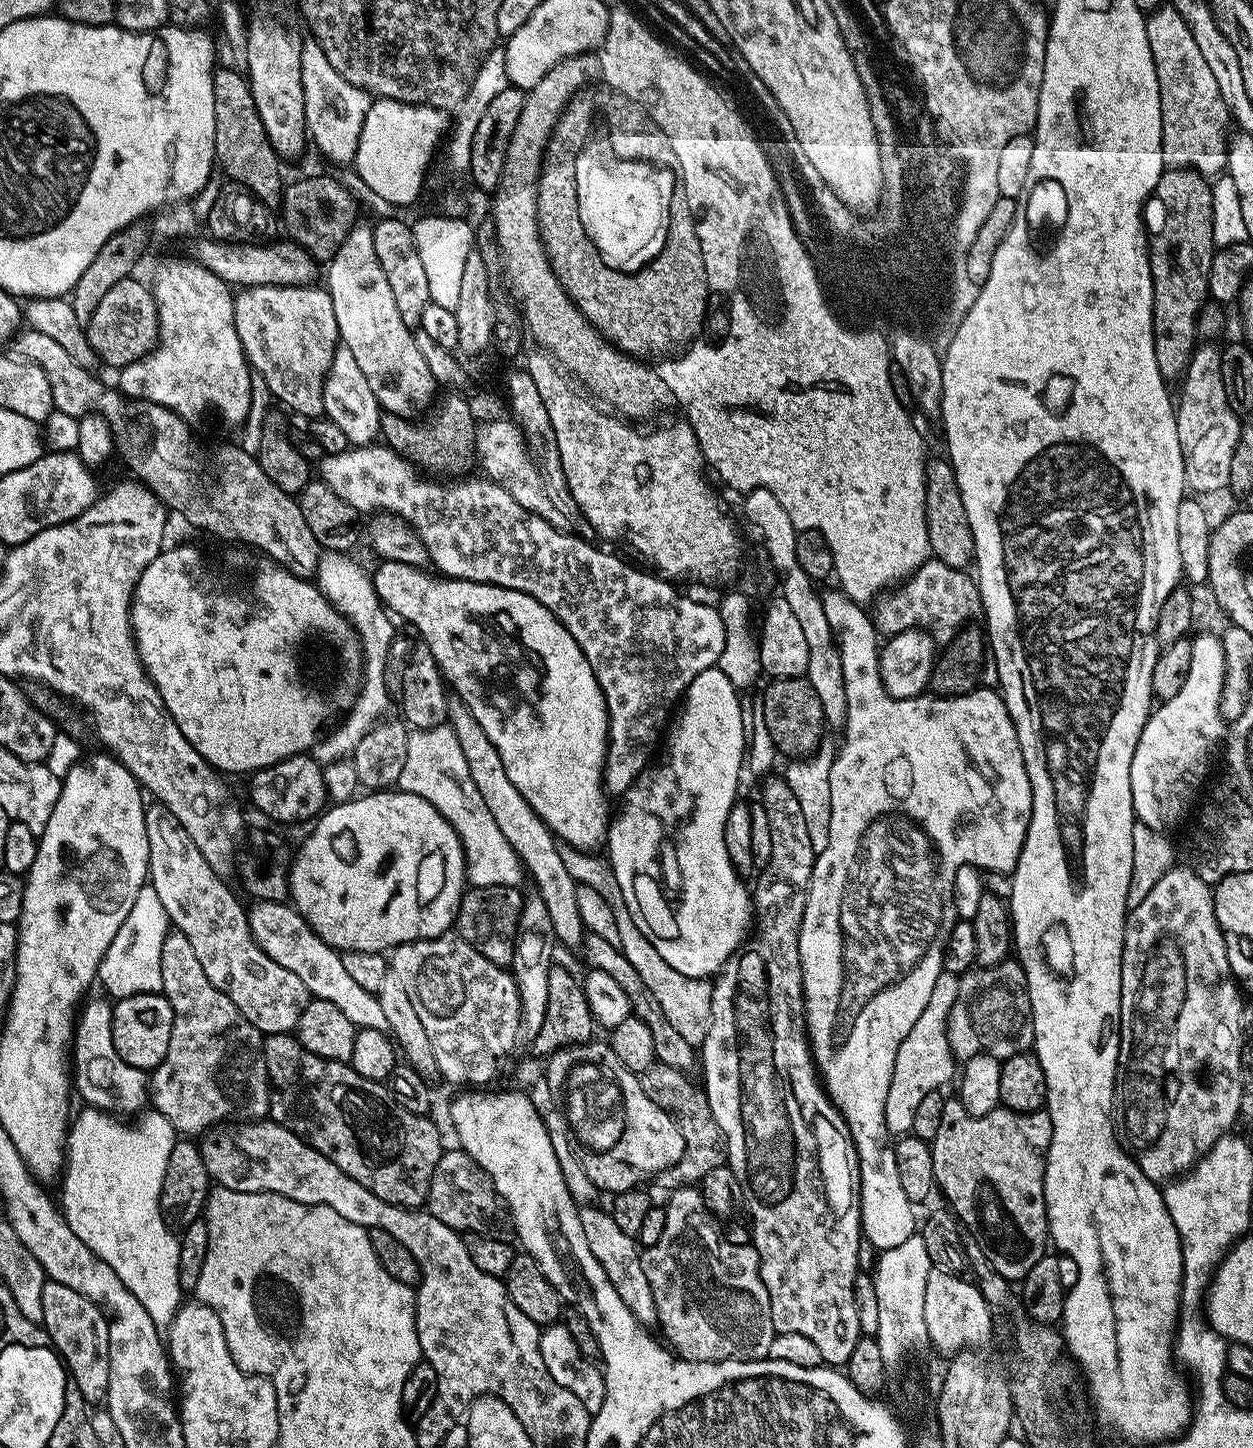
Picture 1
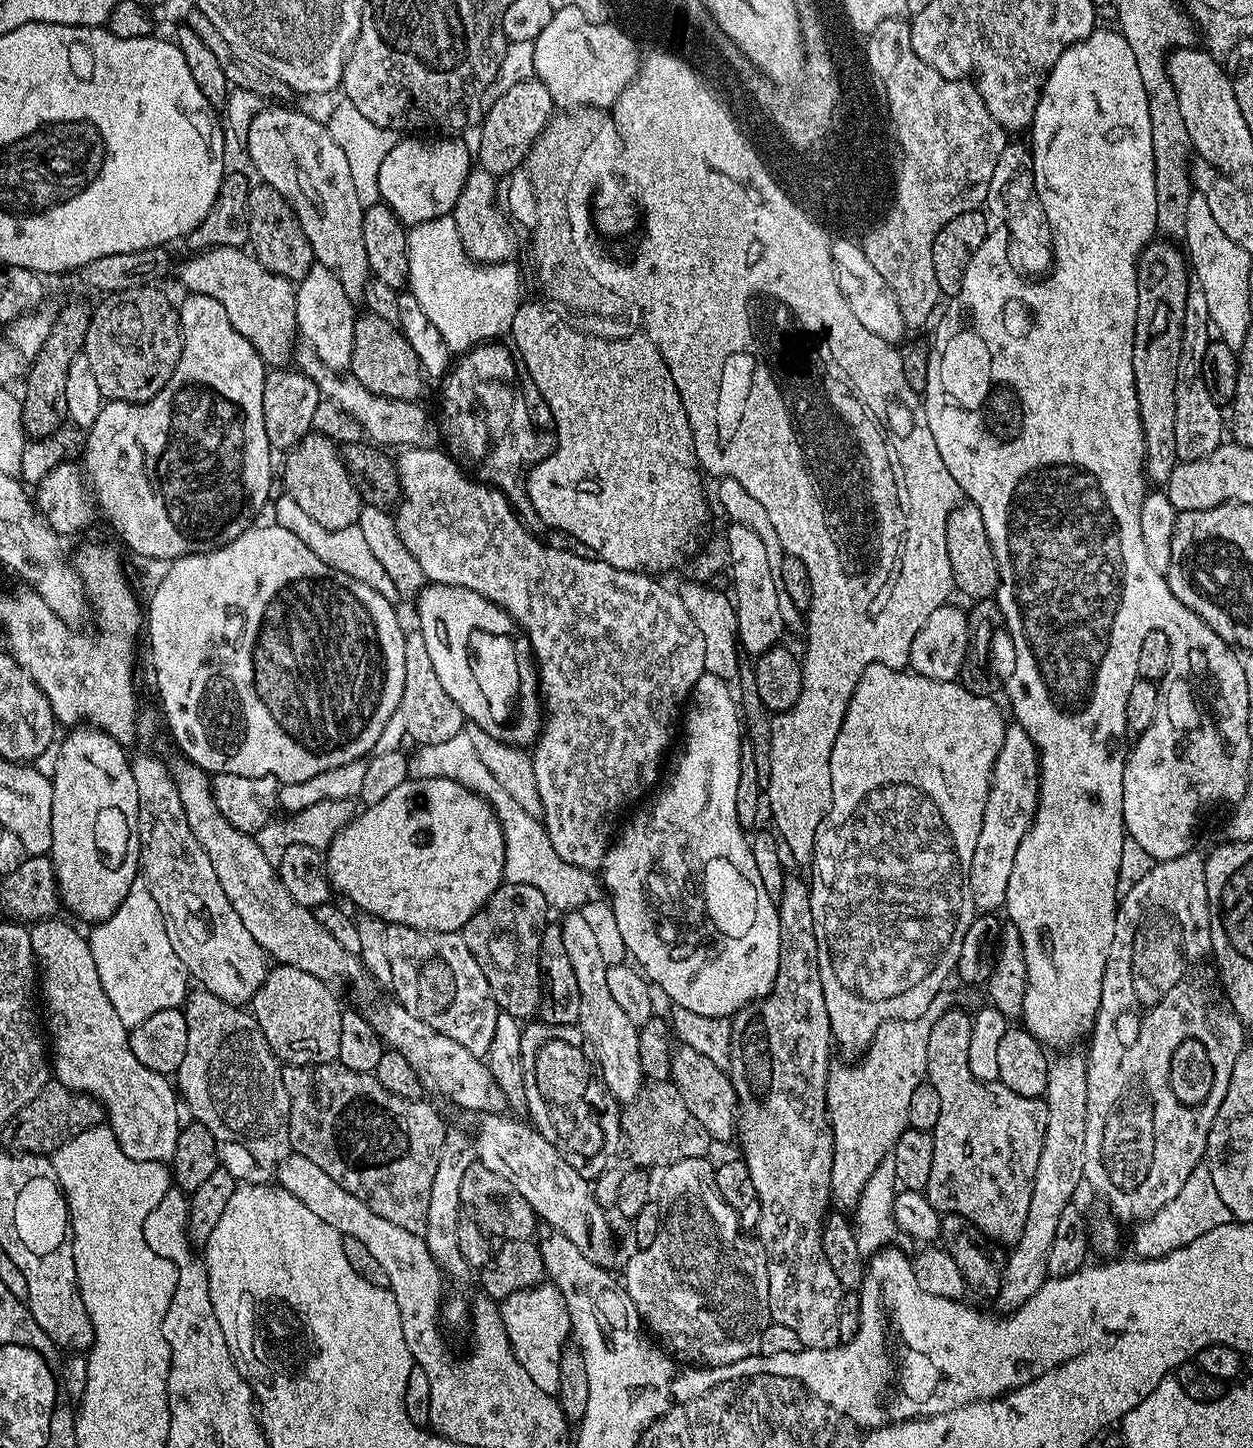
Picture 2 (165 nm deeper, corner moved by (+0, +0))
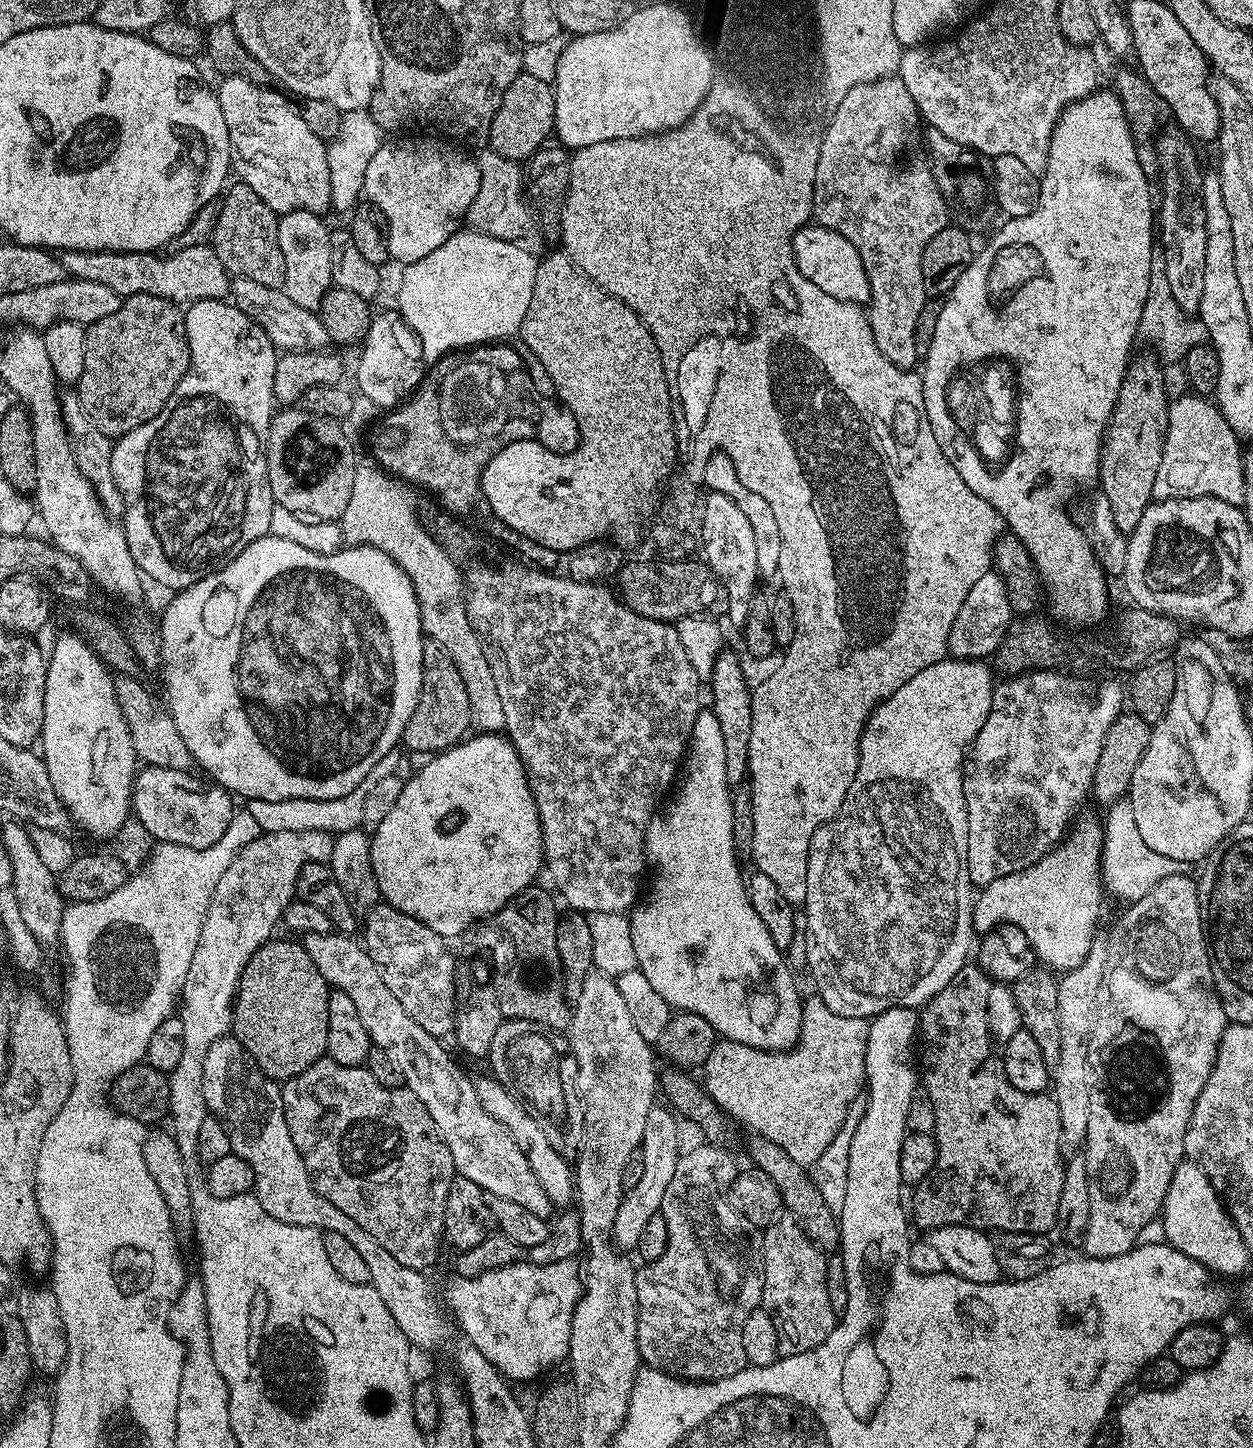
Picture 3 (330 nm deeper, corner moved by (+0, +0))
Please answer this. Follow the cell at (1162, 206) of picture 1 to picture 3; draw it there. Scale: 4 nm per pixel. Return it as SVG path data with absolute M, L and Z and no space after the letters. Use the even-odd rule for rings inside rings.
M1136 355L1129 359L1128 369L1118 390L1118 398L1114 402L1112 417L1108 420L1108 428L1104 431L1104 444L1100 448L1100 478L1098 488L1107 500L1107 506L1111 509L1114 522L1125 534L1131 534L1138 526L1138 518L1153 503L1152 491L1154 490L1154 478L1158 478L1158 465L1162 463L1162 450L1164 439L1168 430L1168 405L1170 395L1164 385L1164 372L1161 361L1155 355Z

